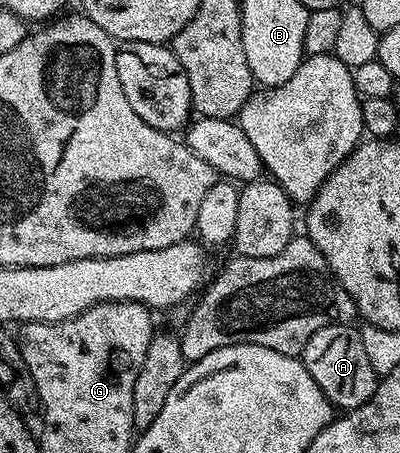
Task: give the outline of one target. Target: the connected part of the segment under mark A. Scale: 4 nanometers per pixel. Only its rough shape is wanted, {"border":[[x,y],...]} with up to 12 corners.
{"border":[[329,323],[300,358],[330,403],[349,413],[380,377],[357,326]]}

